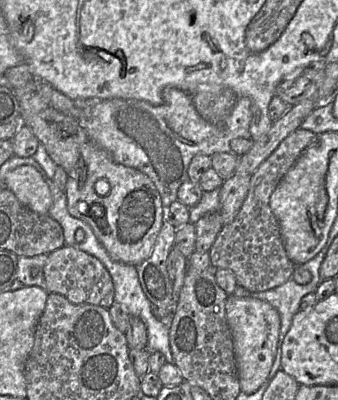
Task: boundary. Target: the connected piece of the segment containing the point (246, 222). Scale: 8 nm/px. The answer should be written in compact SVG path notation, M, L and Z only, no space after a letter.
M298 128L255 170L250 177L248 193L240 210L230 223L223 226L208 251L212 269L230 270L237 285L253 292L273 289L291 279L296 265L286 254L280 227L271 211L269 200L283 176L317 139L316 133Z

